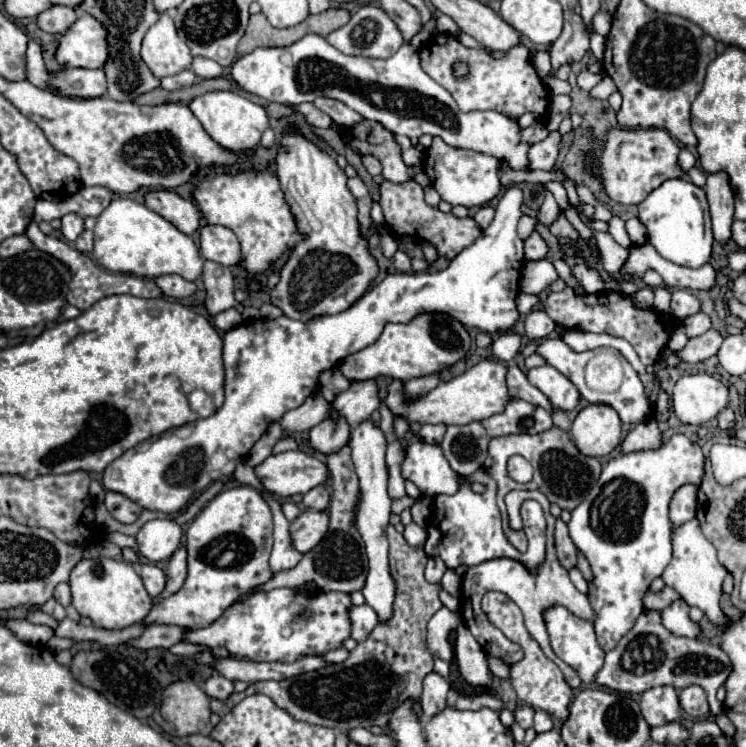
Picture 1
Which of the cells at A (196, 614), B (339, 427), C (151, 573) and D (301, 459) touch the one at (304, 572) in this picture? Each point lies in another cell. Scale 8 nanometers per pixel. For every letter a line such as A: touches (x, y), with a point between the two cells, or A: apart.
A: touches (265, 581)
B: touches (337, 449)
C: apart
D: touches (329, 472)

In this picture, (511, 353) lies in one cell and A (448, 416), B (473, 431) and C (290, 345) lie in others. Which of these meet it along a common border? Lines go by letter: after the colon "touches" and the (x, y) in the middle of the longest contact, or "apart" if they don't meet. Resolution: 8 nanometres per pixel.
A: touches (498, 360)
B: apart
C: touches (502, 331)

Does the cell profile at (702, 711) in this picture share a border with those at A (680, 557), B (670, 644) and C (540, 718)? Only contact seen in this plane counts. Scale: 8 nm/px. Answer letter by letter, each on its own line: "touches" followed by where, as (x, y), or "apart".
A: apart
B: touches (703, 690)
C: apart

